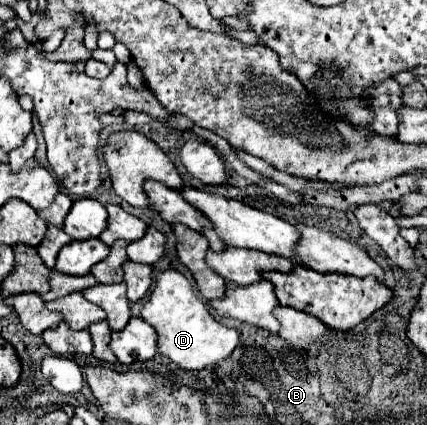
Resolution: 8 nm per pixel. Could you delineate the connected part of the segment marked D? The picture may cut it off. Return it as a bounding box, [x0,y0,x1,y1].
[141,271,239,369]

